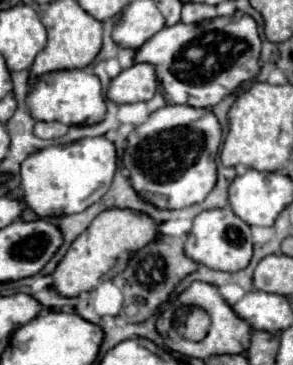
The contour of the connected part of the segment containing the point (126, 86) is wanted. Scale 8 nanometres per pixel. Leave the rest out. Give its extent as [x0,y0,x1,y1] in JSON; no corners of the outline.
[107,62,159,104]

